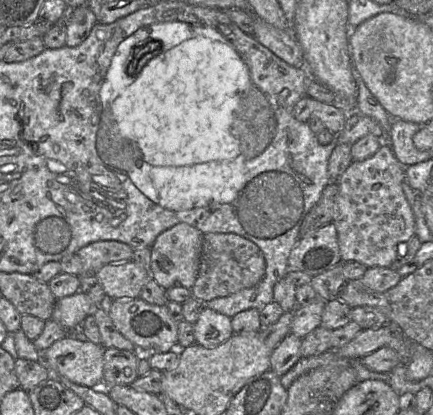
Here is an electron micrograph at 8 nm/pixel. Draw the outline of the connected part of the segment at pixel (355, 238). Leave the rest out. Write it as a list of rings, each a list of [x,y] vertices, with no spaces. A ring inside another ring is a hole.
[[[383,143],[383,145],[379,148],[379,150],[371,157],[363,160],[363,161],[353,161],[350,166],[346,169],[346,171],[339,177],[337,180],[338,185],[338,194],[335,203],[335,212],[333,223],[337,230],[337,238],[338,245],[340,249],[340,256],[343,262],[359,262],[370,267],[387,267],[395,261],[398,257],[398,249],[399,247],[404,247],[406,243],[414,234],[416,230],[416,222],[414,218],[414,213],[412,208],[410,207],[405,194],[402,190],[403,182],[406,182],[405,169],[409,166],[403,166],[395,157],[394,152],[388,143]]]

